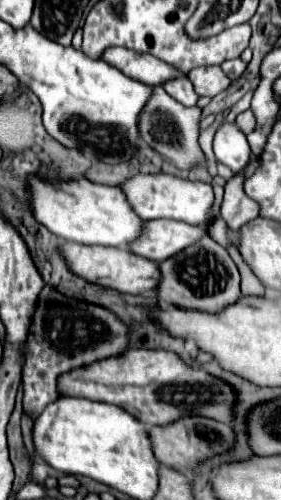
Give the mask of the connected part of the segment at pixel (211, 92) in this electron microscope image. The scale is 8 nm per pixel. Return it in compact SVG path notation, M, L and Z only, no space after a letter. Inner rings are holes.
M203 66L203 68L195 68L187 74L187 78L193 82L193 88L197 92L197 96L217 96L219 92L223 92L231 80L223 74L223 70L219 66Z

